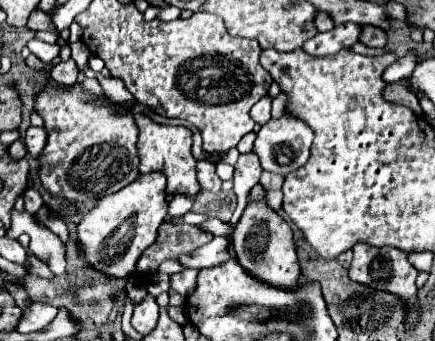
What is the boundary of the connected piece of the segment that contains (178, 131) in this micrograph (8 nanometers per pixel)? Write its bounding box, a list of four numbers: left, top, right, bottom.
[134,114,200,196]

